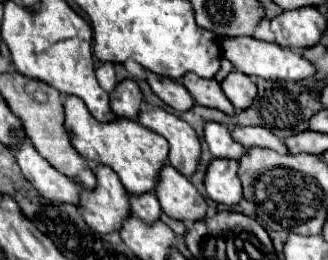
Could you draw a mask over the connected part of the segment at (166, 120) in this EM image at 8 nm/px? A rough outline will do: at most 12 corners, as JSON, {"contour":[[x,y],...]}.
{"contour":[[151,108],[139,124],[169,142],[169,164],[187,178],[197,172],[201,144],[185,120]]}

